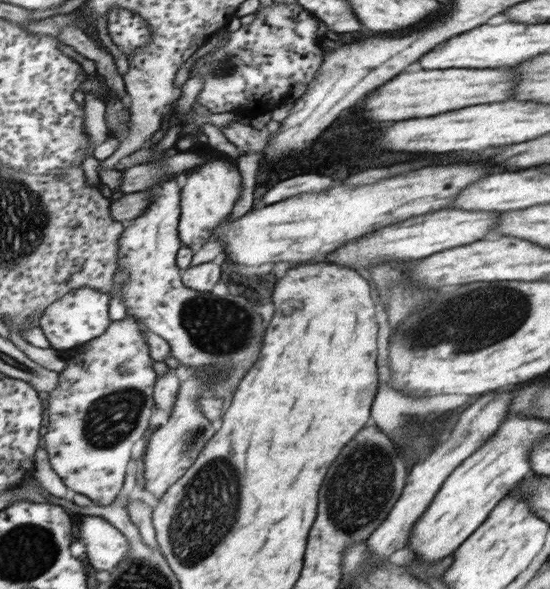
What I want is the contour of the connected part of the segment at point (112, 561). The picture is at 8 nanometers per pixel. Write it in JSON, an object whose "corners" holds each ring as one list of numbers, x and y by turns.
{"corners":[[83,515,80,527,80,540,85,544,86,553,91,560,93,568,111,572,119,563,123,562,125,555,131,551,127,536,119,532,114,524,109,523,105,517]]}

